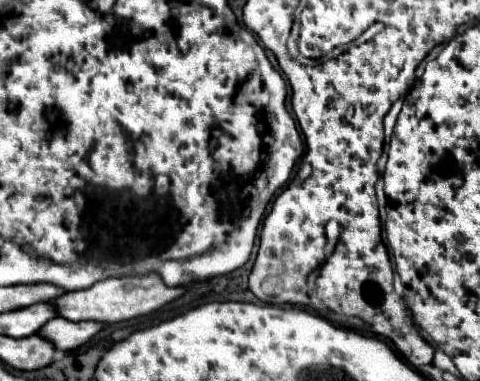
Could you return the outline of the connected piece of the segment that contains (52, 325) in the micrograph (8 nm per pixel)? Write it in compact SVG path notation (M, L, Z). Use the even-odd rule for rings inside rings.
M55 317L55 319L47 321L37 331L37 335L45 337L49 343L53 343L53 347L57 351L71 351L71 349L83 345L85 341L89 341L99 329L103 329L103 323L95 323L95 321L71 323L67 319Z

